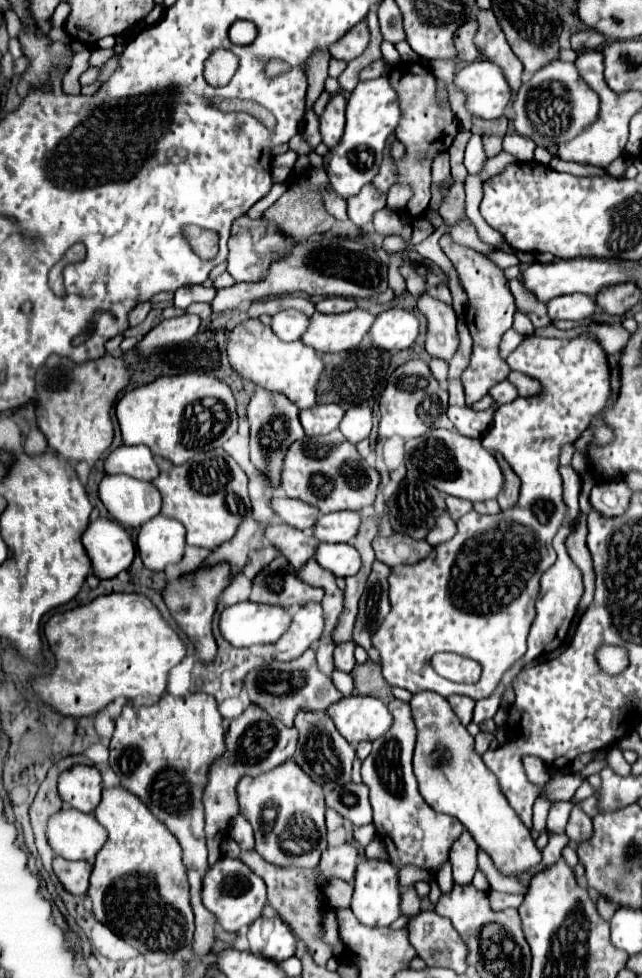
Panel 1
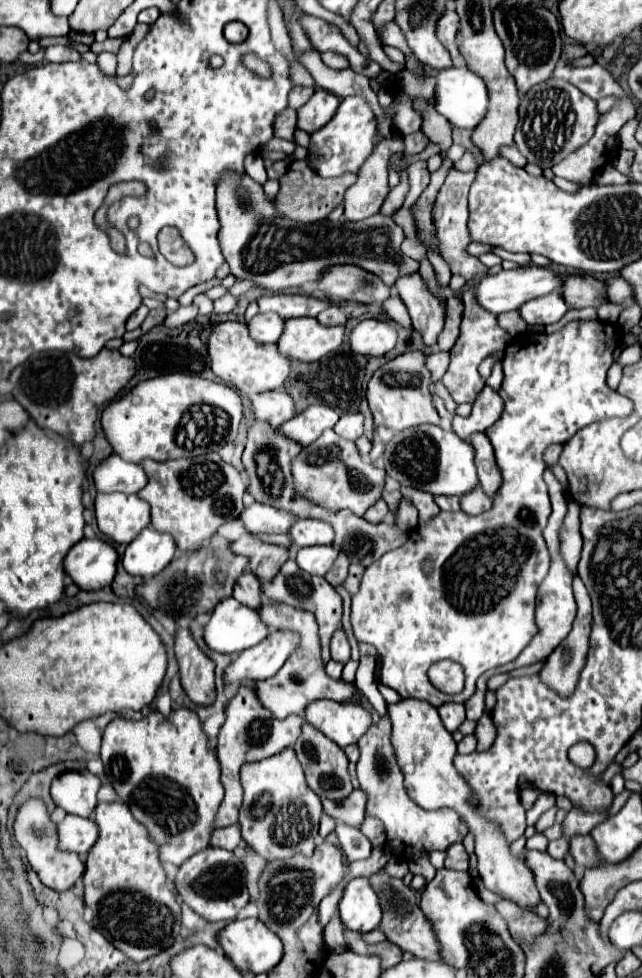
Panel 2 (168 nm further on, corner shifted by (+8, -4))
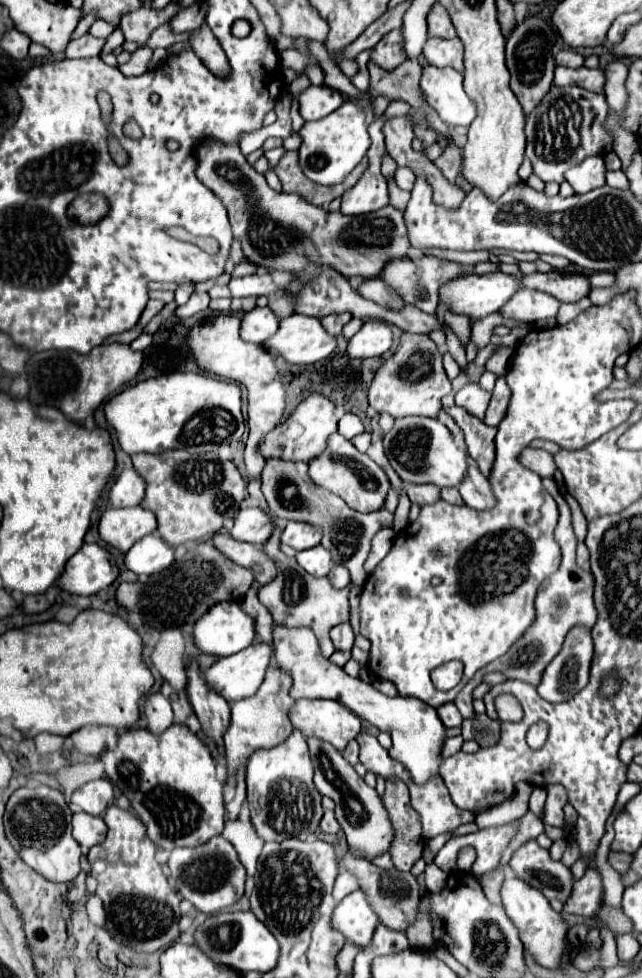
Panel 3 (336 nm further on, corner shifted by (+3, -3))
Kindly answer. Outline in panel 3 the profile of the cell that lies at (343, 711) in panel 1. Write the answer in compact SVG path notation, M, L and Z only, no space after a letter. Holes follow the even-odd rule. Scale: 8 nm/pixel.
M298 699L288 717L292 717L292 725L300 729L304 737L328 741L338 751L342 751L362 729L356 713L330 699Z

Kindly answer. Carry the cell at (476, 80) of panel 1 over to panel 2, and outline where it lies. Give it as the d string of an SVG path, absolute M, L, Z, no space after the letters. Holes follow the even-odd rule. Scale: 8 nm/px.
M453 66L447 70L441 70L437 74L437 88L435 88L435 108L439 114L443 114L453 126L457 128L469 128L473 130L479 126L479 122L487 114L487 102L489 102L489 92L485 80L469 70L467 66Z

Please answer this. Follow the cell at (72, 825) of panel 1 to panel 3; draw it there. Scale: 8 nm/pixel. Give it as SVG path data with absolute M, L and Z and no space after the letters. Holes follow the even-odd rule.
M74 813L72 827L74 827L74 831L72 831L74 839L84 849L90 849L90 847L102 843L106 837L106 823L100 815L96 817L96 815L88 815L88 813Z

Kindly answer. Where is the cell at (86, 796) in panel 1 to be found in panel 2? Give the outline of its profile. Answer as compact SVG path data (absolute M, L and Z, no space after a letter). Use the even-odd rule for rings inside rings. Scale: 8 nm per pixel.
M87 770L65 772L51 784L51 798L67 814L89 818L97 806L99 778Z

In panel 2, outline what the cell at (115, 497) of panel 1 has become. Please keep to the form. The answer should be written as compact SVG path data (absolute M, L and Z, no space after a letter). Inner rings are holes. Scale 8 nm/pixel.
M97 494L95 516L99 530L119 542L129 544L143 528L149 526L149 504L137 494Z

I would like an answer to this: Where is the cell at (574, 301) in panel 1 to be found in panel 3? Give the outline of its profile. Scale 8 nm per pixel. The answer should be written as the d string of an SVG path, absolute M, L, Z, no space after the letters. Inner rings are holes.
M520 289L520 293L512 295L512 301L500 309L502 317L520 321L520 323L534 323L540 319L554 317L558 313L560 301L556 297L550 297L542 291L532 289Z

